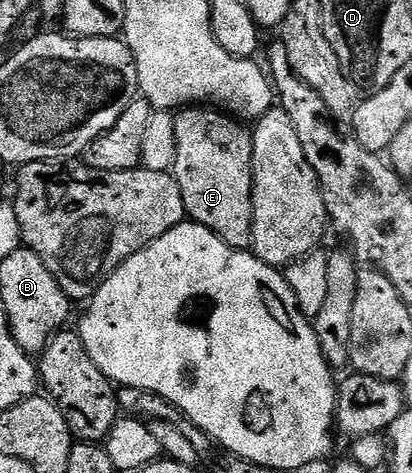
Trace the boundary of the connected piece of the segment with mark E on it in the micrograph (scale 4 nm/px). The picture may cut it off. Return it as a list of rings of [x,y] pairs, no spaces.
[[[184,108],[175,115],[175,120],[176,159],[170,173],[182,192],[185,215],[214,232],[230,248],[248,250],[252,245],[251,129],[243,121],[216,108]]]

